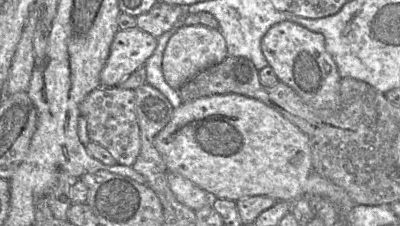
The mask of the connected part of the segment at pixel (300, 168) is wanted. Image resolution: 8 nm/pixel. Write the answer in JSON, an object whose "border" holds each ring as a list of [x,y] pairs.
{"border":[[[221,94],[201,97],[188,103],[182,103],[175,108],[168,124],[156,135],[154,146],[166,164],[169,172],[178,173],[206,191],[212,198],[229,199],[237,201],[250,196],[267,196],[277,201],[293,202],[306,197],[306,184],[313,173],[312,152],[308,136],[296,125],[286,119],[275,109],[262,101],[239,94]]]}

